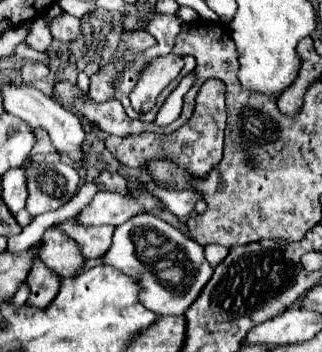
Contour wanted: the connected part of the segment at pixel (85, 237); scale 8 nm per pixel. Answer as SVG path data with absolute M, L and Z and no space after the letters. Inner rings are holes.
M67 220L59 224L81 248L81 254L85 258L99 258L99 254L105 254L111 246L113 228L75 228L73 220Z

